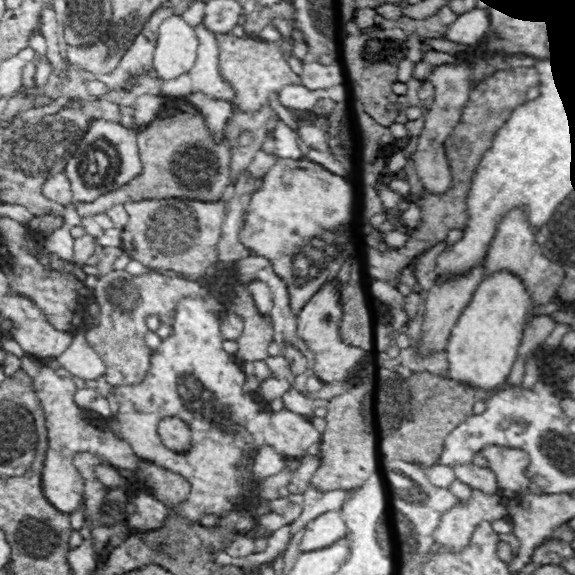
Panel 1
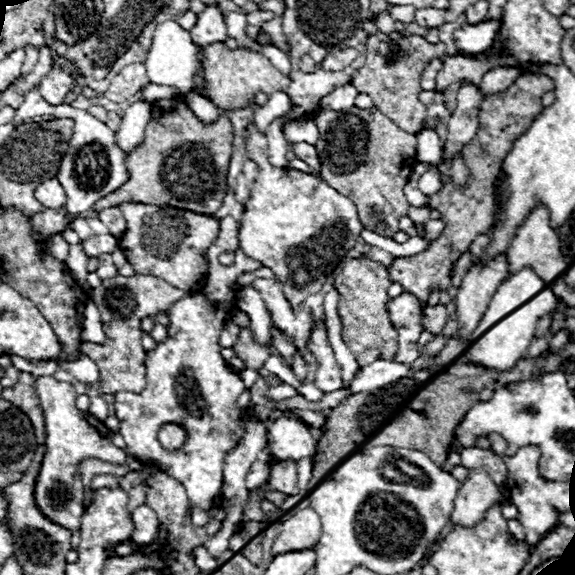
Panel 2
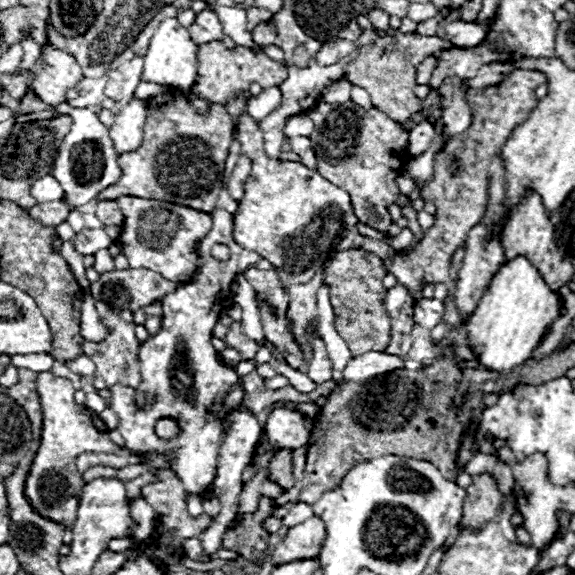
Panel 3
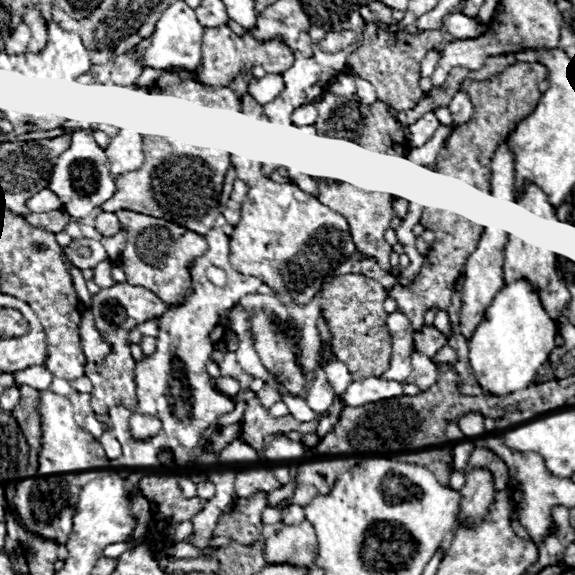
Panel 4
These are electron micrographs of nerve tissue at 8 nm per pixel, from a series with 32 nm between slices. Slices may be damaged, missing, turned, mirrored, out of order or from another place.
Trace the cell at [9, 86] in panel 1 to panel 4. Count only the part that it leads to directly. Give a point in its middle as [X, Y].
[21, 39]

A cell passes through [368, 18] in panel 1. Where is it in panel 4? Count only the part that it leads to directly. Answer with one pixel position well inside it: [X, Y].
[383, 12]

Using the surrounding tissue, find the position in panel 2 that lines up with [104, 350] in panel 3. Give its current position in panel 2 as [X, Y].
[108, 355]

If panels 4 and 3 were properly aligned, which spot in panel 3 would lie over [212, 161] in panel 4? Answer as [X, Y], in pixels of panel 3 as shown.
[216, 139]

